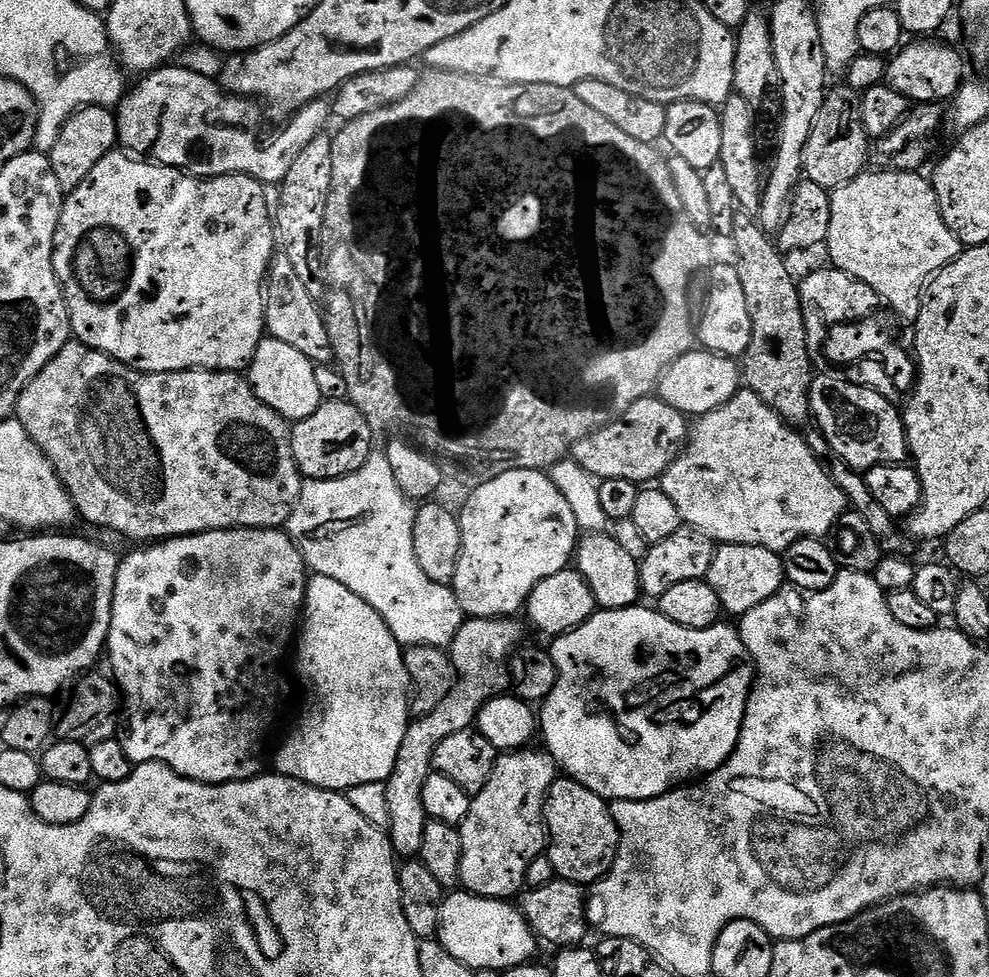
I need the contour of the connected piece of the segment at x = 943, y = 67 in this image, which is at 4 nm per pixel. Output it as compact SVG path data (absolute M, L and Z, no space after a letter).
M924 38L919 42L912 43L916 44L910 45L909 48L907 46L901 47L891 57L890 63L892 65L889 68L887 65L886 68L888 87L893 88L913 105L940 104L951 101L966 79L966 73L964 73L965 57L963 55L960 57L953 45L937 42L932 38Z

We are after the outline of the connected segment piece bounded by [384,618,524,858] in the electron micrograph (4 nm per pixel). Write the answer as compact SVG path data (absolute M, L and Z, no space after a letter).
M512 618L465 619L450 645L456 685L448 691L446 698L436 704L434 710L417 715L409 723L406 738L402 738L402 747L398 749L398 762L394 762L390 778L384 781L386 803L390 809L390 826L386 831L397 857L416 858L422 850L429 822L426 806L422 806L422 786L426 786L426 778L434 771L432 759L434 750L438 750L438 742L450 738L450 734L472 728L480 707L495 696L503 696L509 691L512 683L510 665L514 653L521 647L520 639L524 636L516 622Z

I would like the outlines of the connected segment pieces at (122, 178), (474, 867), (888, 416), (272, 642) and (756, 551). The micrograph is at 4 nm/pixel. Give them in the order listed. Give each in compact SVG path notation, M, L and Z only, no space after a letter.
M124 150L106 154L106 158L102 158L94 170L90 170L86 182L67 193L54 238L54 274L64 291L73 337L86 347L104 352L119 364L135 368L138 372L187 372L190 368L202 368L205 372L240 372L251 365L260 341L266 336L264 279L268 277L268 267L278 251L274 212L271 207L268 209L268 196L263 186L255 180L255 175L233 174L199 180L186 173L179 168L167 168L144 158L133 158Z
M532 750L497 755L490 778L472 796L470 814L459 825L462 842L459 883L463 891L473 896L507 901L519 897L530 862L545 855L544 803L548 801L550 786L558 778L558 765L546 750L528 751Z
M817 375L808 391L808 411L815 427L824 435L828 445L841 456L847 464L857 470L867 470L879 464L902 464L909 459L908 439L904 433L904 417L899 407L891 404L889 397L852 384L848 378L839 380L836 376Z
M227 528L217 532L199 532L193 536L174 536L170 540L137 548L140 548L137 552L120 560L120 569L114 582L110 634L106 645L106 660L112 663L110 672L122 693L122 708L128 711L128 733L122 736L126 754L133 765L157 760L187 780L201 780L204 784L253 780L262 772L260 751L264 748L264 735L271 730L276 720L276 703L280 700L280 659L288 643L289 648L293 643L298 621L304 611L304 590L310 579L310 569L304 562L304 555L289 538L287 531L275 528Z
M721 544L716 548L706 577L708 584L718 594L720 607L733 618L744 616L785 587L784 561L781 553L771 552L762 546Z

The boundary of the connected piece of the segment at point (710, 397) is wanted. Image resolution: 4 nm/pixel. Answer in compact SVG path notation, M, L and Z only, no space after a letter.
M693 350L682 354L663 374L660 375L658 398L685 418L699 418L718 410L742 388L742 368L733 357L720 356L717 352Z

